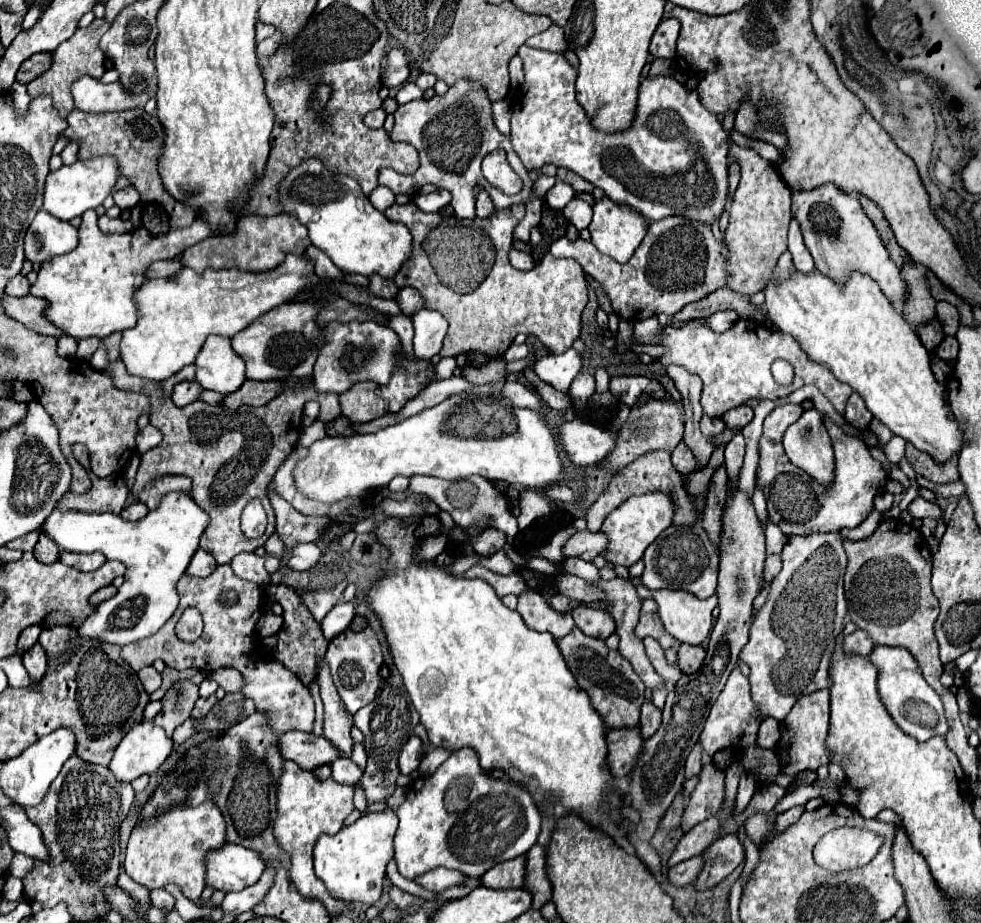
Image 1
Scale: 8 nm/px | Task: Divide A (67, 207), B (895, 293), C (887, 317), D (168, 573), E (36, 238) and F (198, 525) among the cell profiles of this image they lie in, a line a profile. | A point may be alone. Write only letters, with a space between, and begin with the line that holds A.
A
B
C
D F
E

